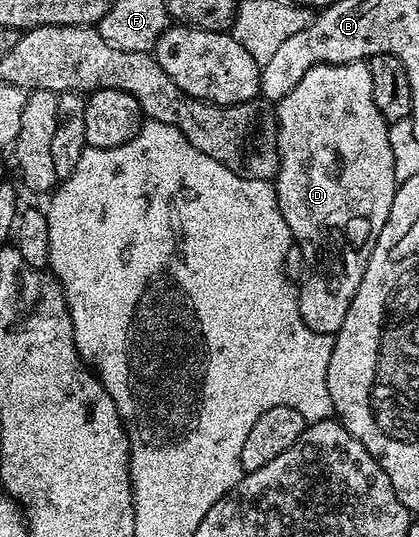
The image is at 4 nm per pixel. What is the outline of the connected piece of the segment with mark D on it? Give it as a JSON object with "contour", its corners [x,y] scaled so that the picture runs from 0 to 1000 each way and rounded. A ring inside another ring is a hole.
{"contour":[[[876,114],[828,115],[826,119],[759,119],[683,171],[683,179],[654,197],[661,231],[661,276],[668,281],[668,311],[654,333],[659,371],[668,393],[678,397],[683,417],[697,434],[697,449],[721,462],[726,514],[714,520],[716,587],[730,605],[749,618],[800,624],[816,611],[816,596],[835,581],[835,559],[845,559],[845,544],[854,544],[854,529],[864,529],[864,514],[874,514],[874,492],[883,492],[883,469],[893,469],[893,454],[902,447],[902,432],[912,432],[912,417],[931,402],[931,380],[940,380],[945,348],[940,328],[940,283],[931,283],[928,229],[916,225],[912,209],[902,209],[902,194],[893,194],[893,156],[883,153],[883,127]]]}

